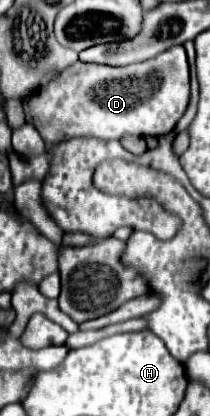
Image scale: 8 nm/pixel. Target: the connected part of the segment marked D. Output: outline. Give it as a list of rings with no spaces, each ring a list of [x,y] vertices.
[[[182,45],[126,67],[82,63],[64,69],[50,87],[24,99],[26,121],[32,123],[46,147],[72,137],[120,141],[124,135],[160,137],[170,133],[186,111],[190,99],[190,73]]]

